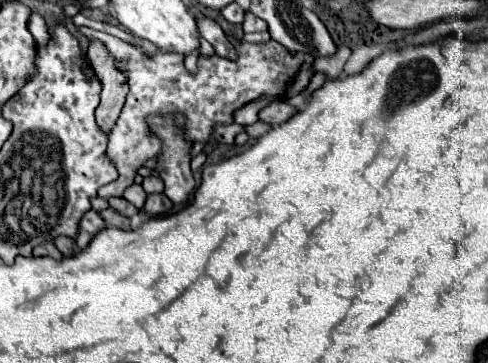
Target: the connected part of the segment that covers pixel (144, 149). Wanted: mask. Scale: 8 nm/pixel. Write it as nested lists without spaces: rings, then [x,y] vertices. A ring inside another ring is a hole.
[[[78,27],[78,31],[88,39],[100,41],[112,57],[126,63],[126,71],[128,71],[130,91],[126,97],[126,105],[114,129],[108,135],[108,149],[106,149],[120,177],[98,191],[98,197],[102,199],[120,197],[122,191],[134,183],[138,169],[146,161],[162,153],[162,147],[164,147],[162,139],[154,135],[148,127],[150,115],[184,115],[184,121],[186,121],[184,139],[188,143],[208,143],[214,137],[214,127],[232,123],[234,111],[238,111],[246,103],[262,95],[270,95],[270,97],[282,95],[282,99],[290,99],[298,95],[312,77],[312,61],[314,61],[312,55],[292,55],[274,41],[268,41],[264,45],[252,45],[252,43],[244,43],[244,41],[228,37],[238,51],[238,61],[222,59],[218,55],[210,59],[200,57],[198,73],[190,75],[184,67],[184,55],[160,51],[148,59],[140,49],[108,33],[94,31],[90,27]],[[280,81],[282,81],[282,89],[280,89]]]

